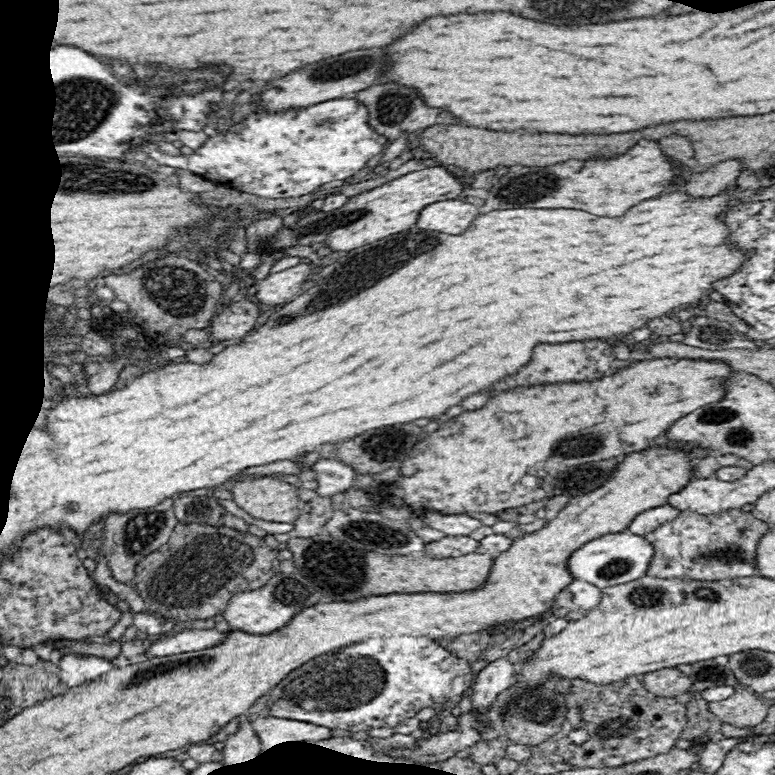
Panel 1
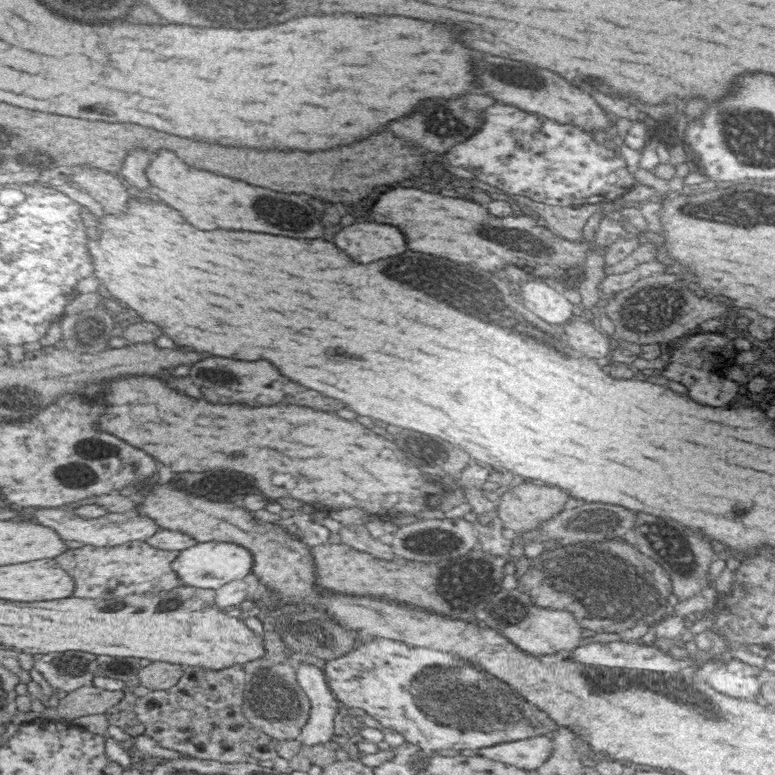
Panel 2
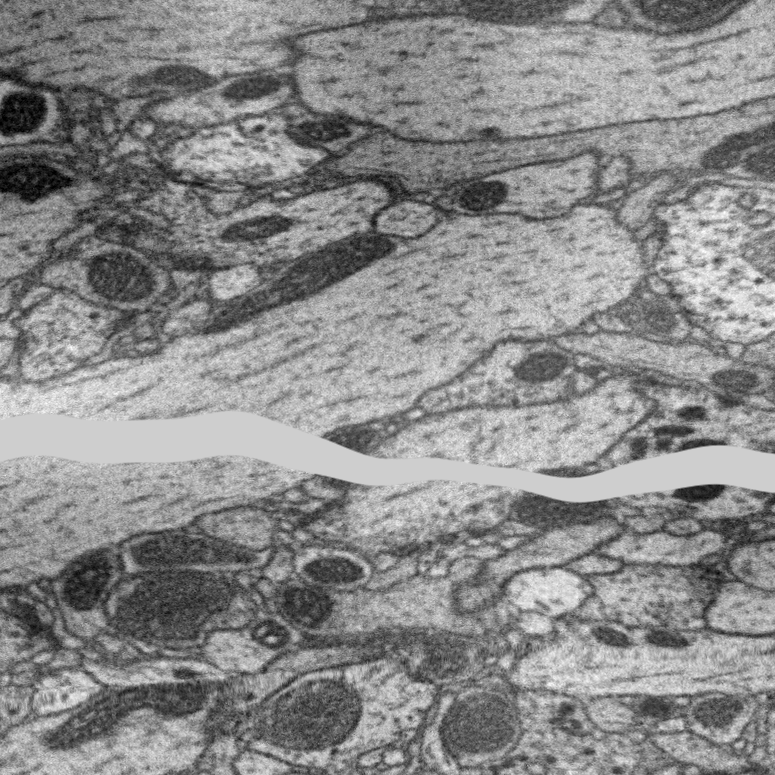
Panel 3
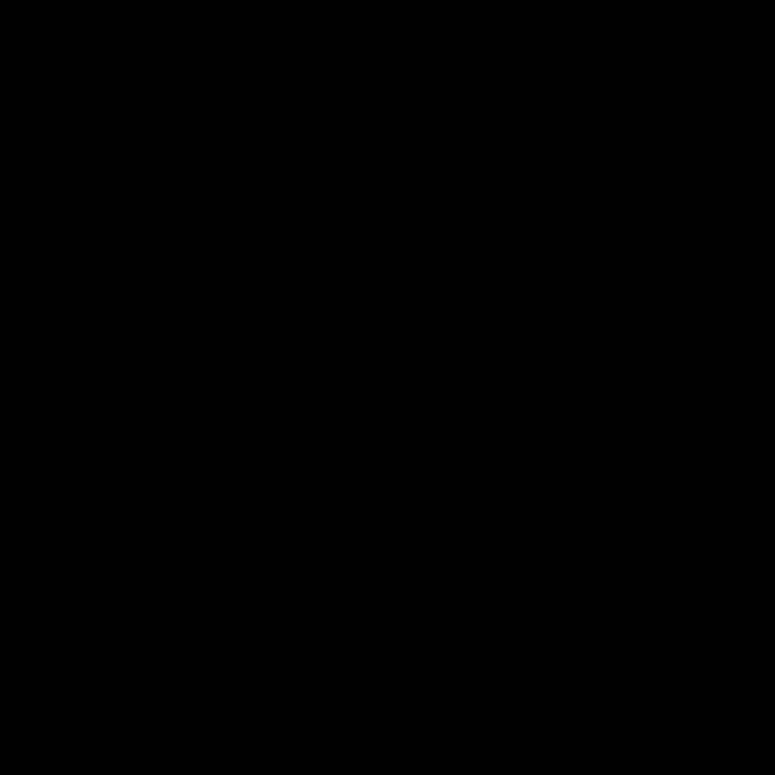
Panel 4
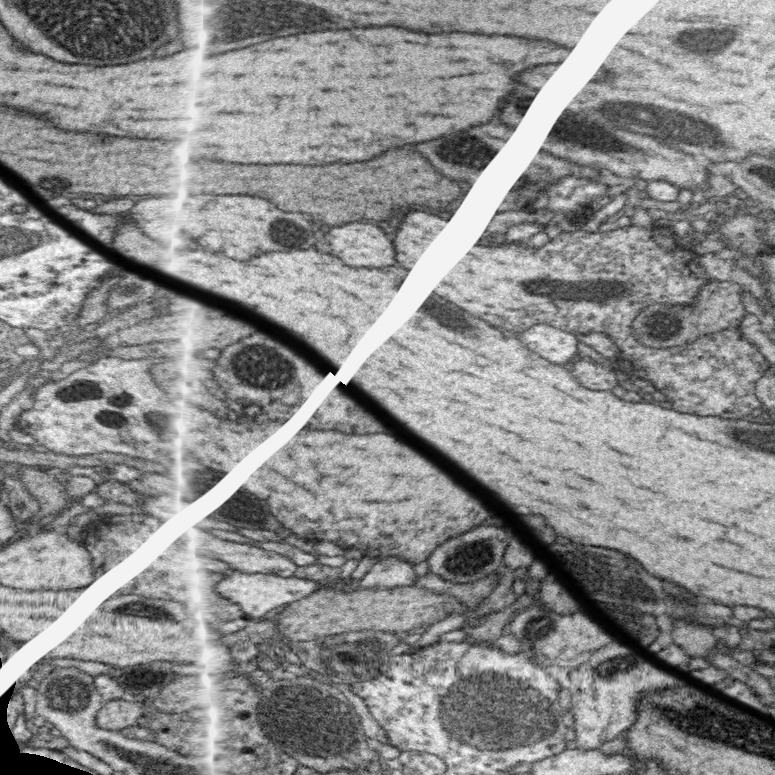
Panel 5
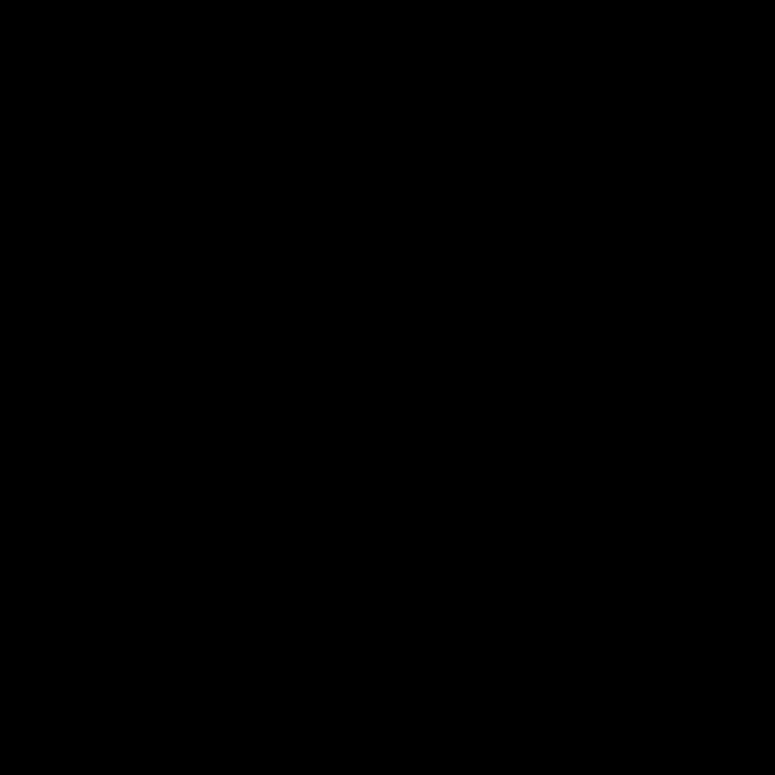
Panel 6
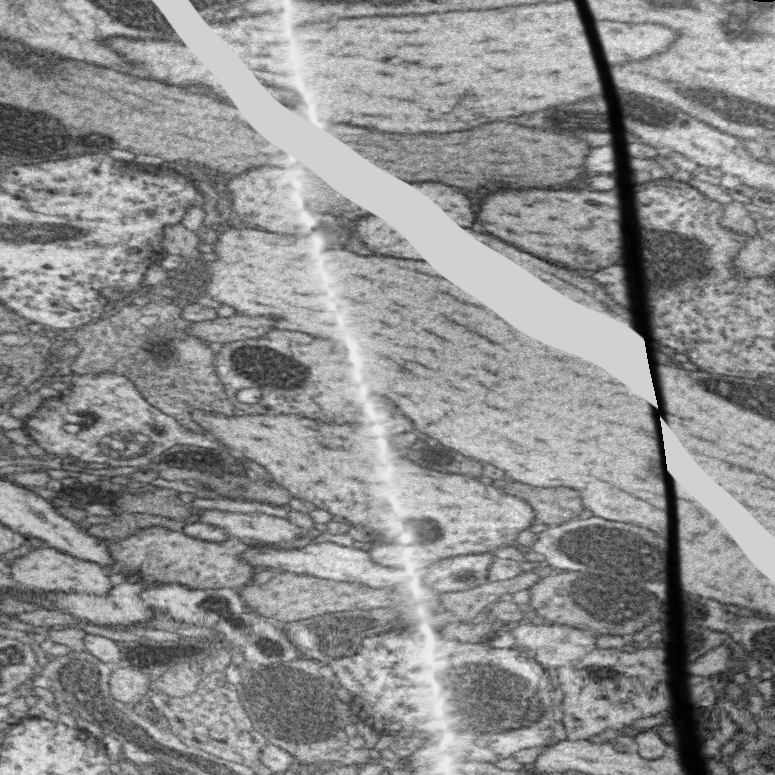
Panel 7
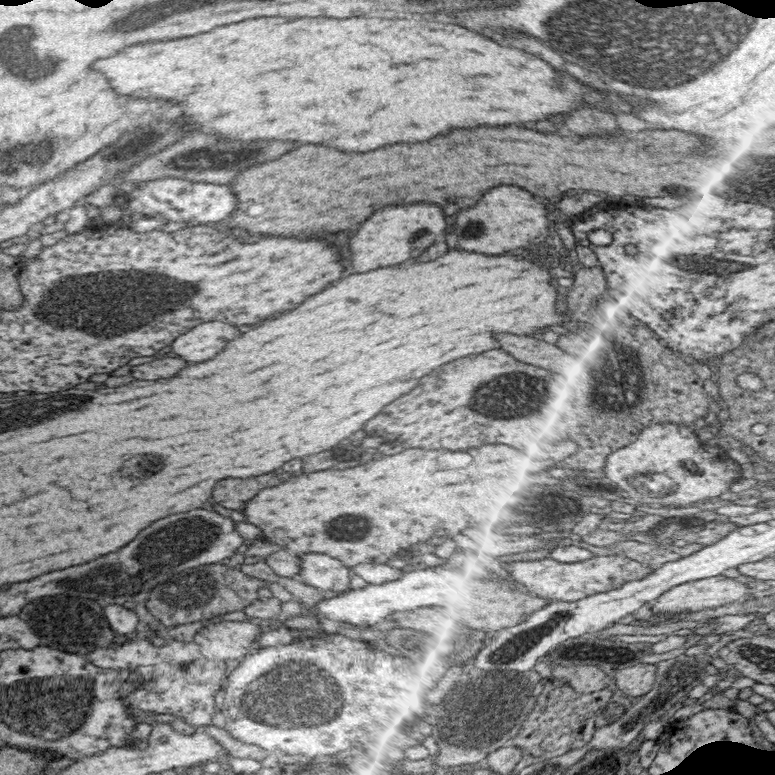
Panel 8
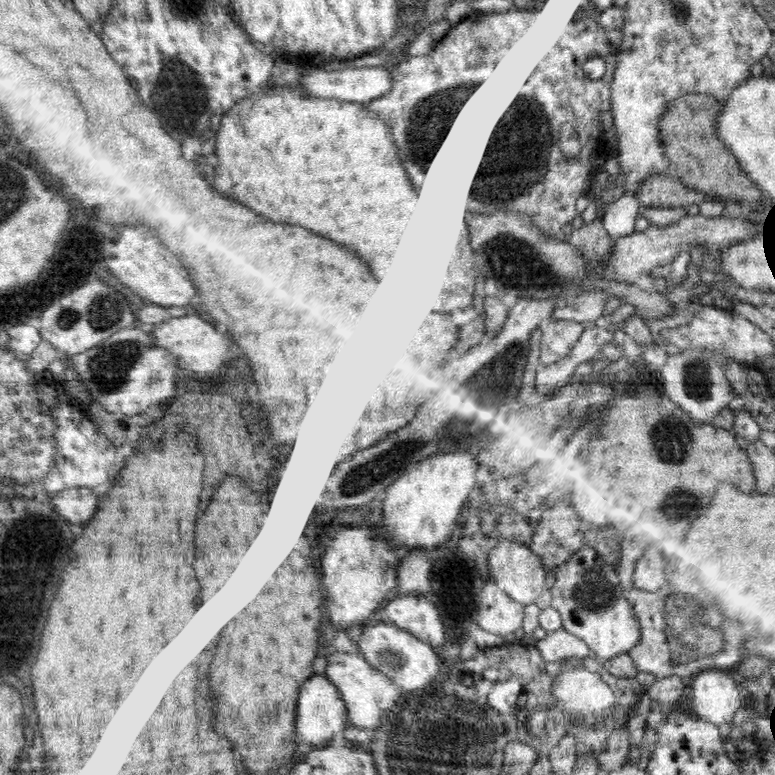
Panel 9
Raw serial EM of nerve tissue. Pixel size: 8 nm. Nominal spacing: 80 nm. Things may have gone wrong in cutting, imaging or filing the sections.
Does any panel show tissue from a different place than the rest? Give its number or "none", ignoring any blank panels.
9

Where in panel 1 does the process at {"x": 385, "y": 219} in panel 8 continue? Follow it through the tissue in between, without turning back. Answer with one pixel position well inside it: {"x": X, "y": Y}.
{"x": 449, "y": 217}

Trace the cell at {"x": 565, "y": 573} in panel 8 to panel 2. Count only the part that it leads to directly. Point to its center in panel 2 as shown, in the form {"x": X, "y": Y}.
{"x": 112, "y": 572}

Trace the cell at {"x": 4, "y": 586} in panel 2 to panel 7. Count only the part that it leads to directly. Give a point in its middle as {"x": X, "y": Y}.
{"x": 43, "y": 570}

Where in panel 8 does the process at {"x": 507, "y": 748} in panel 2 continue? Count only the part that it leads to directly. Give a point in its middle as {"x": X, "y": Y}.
{"x": 169, "y": 750}

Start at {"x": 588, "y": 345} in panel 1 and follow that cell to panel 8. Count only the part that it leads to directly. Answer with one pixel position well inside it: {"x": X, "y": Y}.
{"x": 485, "y": 398}

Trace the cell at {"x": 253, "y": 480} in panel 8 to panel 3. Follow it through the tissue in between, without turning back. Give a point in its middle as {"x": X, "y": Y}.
{"x": 251, "y": 527}

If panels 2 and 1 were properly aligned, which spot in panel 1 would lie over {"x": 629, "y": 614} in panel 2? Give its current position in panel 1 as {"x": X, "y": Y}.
{"x": 178, "y": 603}

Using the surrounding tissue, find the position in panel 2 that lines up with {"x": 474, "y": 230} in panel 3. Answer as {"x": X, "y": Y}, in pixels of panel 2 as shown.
{"x": 298, "y": 255}

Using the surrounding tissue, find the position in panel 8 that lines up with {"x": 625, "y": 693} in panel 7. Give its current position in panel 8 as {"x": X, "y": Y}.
{"x": 161, "y": 685}

